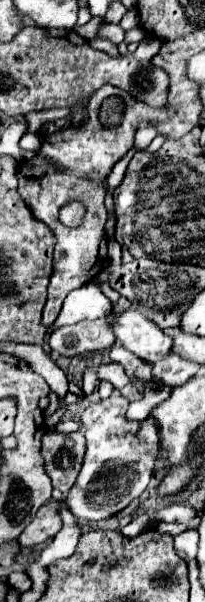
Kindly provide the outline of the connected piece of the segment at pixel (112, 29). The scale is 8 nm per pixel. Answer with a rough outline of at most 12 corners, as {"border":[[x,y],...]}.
{"border":[[103,20],[97,38],[119,44],[123,32],[119,26]]}

